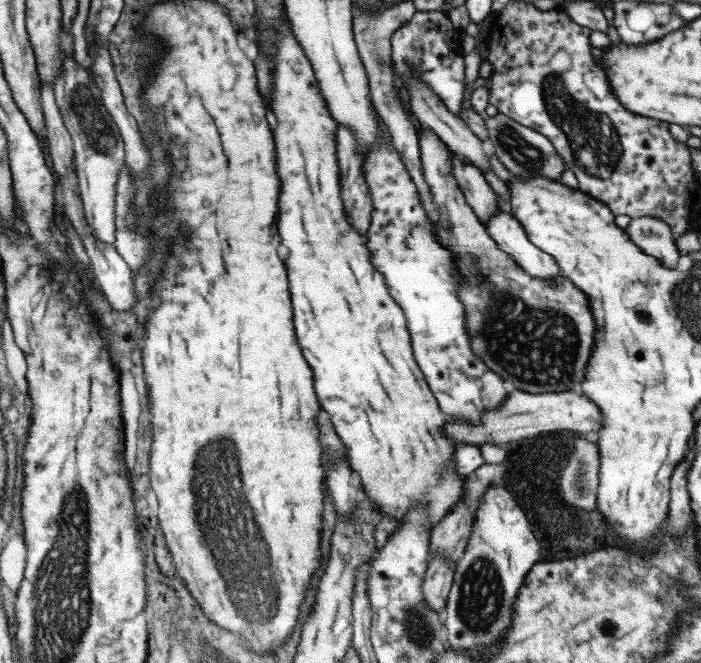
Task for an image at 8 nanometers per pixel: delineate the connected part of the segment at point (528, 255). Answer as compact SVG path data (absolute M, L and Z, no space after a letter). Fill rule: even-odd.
M500 210L486 221L485 227L498 248L508 253L529 276L542 279L560 276L559 266L554 257L530 242L515 215Z

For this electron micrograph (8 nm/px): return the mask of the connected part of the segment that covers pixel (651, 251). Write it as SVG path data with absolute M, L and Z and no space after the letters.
M654 216L633 218L625 232L642 252L660 260L664 267L678 268L682 252L676 247L676 236L670 226L662 219Z

